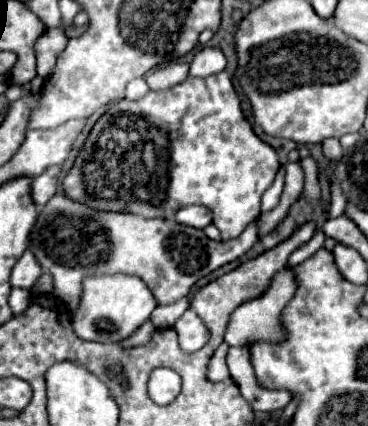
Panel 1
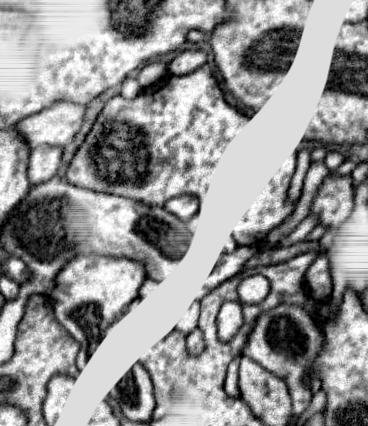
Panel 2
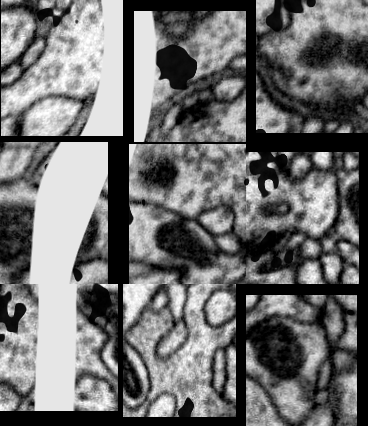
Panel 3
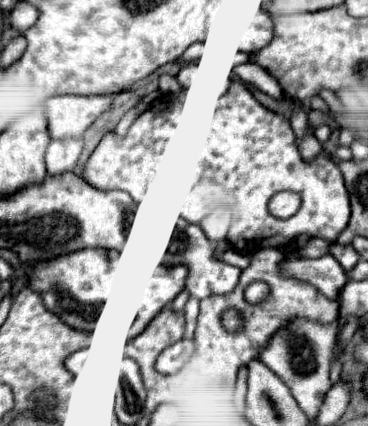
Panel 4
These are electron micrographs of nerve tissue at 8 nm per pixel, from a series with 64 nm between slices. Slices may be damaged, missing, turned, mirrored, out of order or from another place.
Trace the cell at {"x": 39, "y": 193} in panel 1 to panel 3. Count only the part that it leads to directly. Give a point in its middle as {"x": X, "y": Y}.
{"x": 11, "y": 165}

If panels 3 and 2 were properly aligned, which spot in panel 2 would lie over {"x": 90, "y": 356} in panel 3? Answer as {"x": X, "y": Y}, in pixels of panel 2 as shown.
{"x": 65, "y": 363}

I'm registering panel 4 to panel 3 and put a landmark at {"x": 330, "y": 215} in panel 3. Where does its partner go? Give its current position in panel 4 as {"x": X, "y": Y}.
{"x": 343, "y": 210}

